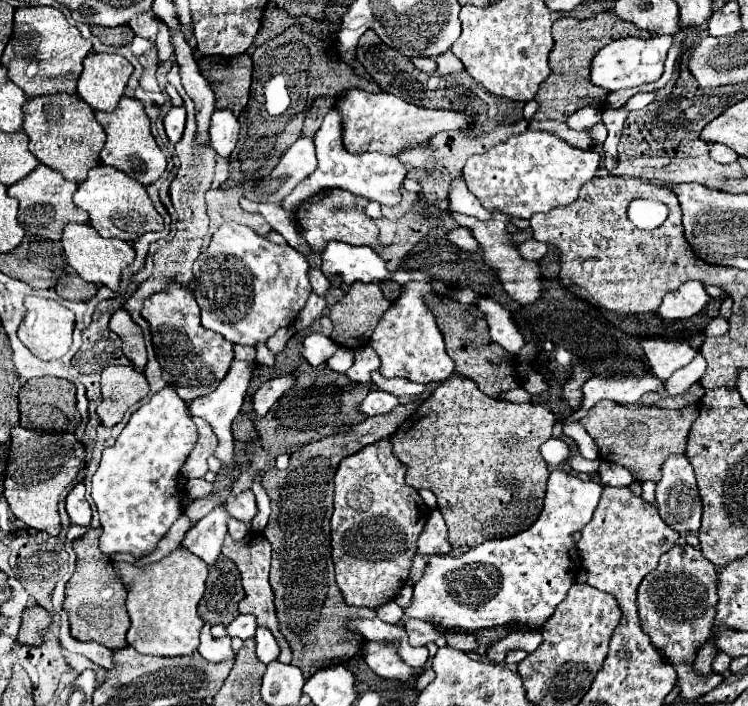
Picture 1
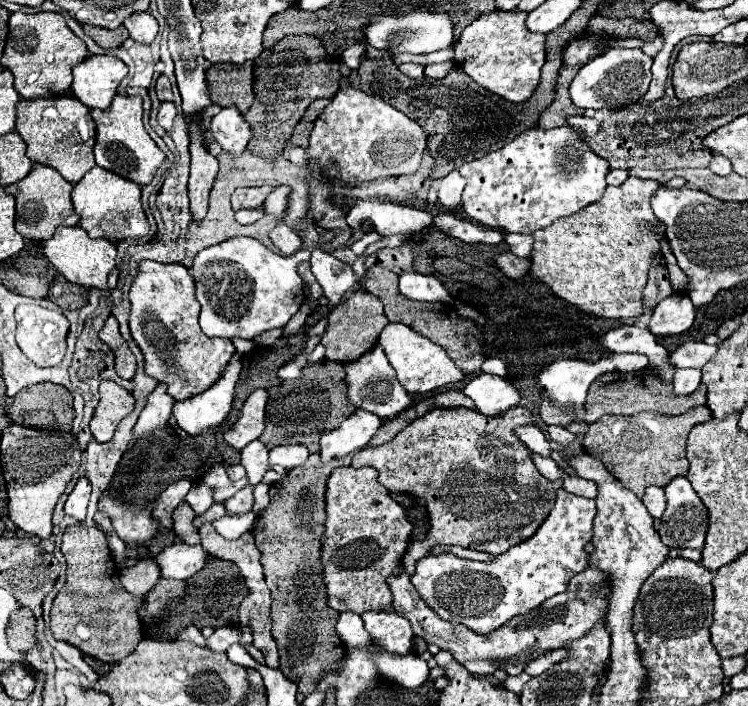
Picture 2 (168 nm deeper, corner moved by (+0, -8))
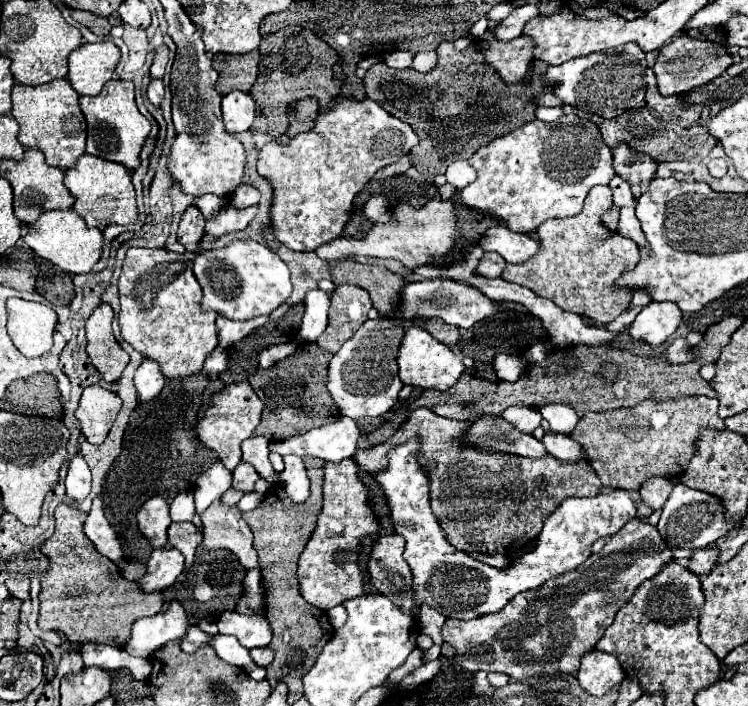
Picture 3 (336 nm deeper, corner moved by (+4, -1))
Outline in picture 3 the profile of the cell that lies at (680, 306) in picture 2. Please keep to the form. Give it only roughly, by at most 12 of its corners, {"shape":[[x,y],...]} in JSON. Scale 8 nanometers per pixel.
{"shape":[[650,302],[628,334],[660,346],[682,324],[674,302]]}

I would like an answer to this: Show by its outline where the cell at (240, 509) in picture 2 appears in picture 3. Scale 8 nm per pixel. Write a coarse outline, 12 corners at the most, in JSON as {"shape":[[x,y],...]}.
{"shape":[[248,462],[232,472],[232,488],[252,492],[260,474]]}

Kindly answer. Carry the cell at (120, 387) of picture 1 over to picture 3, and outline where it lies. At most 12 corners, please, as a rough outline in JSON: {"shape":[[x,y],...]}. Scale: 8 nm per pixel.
{"shape":[[88,386],[76,408],[80,432],[102,444],[120,410],[120,398]]}

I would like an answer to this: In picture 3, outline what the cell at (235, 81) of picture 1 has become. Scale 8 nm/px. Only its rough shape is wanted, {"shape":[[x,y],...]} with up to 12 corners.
{"shape":[[258,50],[212,56],[222,96],[250,92],[258,78]]}

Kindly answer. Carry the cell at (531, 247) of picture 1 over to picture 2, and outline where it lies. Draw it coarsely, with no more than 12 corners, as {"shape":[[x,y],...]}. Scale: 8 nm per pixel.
{"shape":[[502,253],[498,267],[512,279],[522,279],[532,267],[530,257]]}

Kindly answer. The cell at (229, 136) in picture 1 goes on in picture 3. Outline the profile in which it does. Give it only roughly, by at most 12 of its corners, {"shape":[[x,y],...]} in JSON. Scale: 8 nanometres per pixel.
{"shape":[[240,90],[222,98],[230,134],[250,130],[256,116],[252,96]]}

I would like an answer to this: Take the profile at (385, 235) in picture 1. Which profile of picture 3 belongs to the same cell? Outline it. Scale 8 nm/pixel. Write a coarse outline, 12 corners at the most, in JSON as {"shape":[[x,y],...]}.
{"shape":[[254,240],[198,252],[204,310],[268,316],[292,294],[288,266]]}

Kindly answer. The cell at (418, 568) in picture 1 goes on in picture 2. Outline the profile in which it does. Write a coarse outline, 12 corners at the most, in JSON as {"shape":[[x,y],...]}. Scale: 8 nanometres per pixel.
{"shape":[[432,409],[354,467],[426,501],[434,543],[500,555],[532,537],[548,481],[498,417]]}

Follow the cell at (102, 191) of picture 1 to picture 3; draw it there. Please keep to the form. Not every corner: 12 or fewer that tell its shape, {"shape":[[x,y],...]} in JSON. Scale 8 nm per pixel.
{"shape":[[82,154],[64,184],[88,228],[134,224],[130,170]]}

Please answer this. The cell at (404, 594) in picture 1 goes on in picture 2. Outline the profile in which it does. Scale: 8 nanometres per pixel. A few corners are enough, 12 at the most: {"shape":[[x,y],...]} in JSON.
{"shape":[[588,567],[568,589],[490,635],[442,621],[406,571],[394,611],[472,675],[524,671],[606,617],[608,583]]}

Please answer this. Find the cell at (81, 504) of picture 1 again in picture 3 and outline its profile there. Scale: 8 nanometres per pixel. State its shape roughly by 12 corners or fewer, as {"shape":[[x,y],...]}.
{"shape":[[76,454],[68,464],[66,492],[76,502],[90,494],[90,468]]}

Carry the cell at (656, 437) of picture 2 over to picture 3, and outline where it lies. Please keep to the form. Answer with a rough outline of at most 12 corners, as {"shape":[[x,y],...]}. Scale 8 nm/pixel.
{"shape":[[644,400],[572,430],[608,488],[680,476],[718,400]]}

